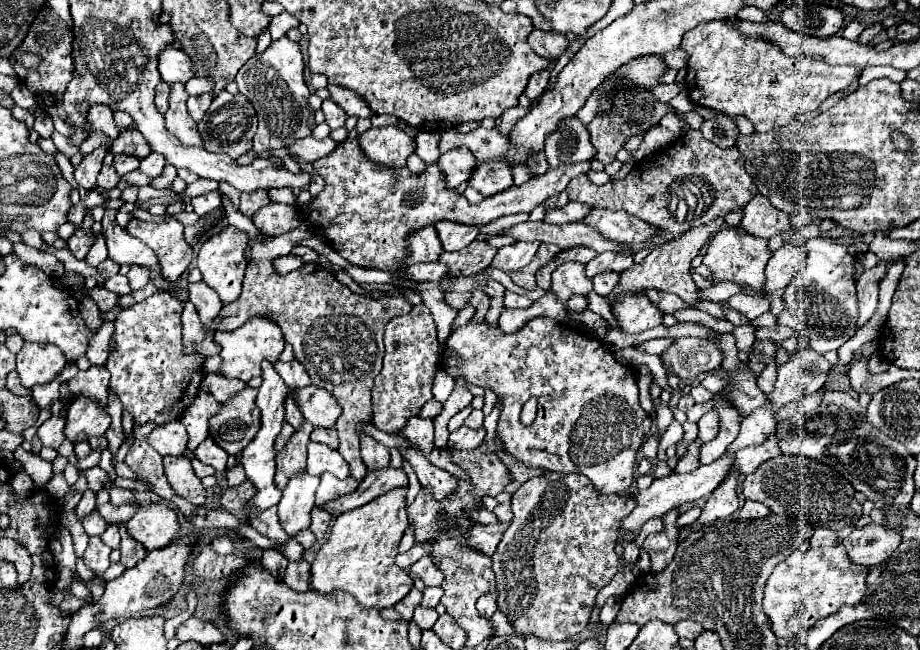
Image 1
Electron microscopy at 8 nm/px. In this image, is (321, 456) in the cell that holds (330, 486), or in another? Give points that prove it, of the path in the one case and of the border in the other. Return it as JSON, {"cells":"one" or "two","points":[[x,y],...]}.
{"cells":"two","points":[[320,476],[322,474],[325,474],[326,472],[328,474],[333,474],[335,475],[335,477],[338,477],[342,480],[348,479],[352,476]]}

